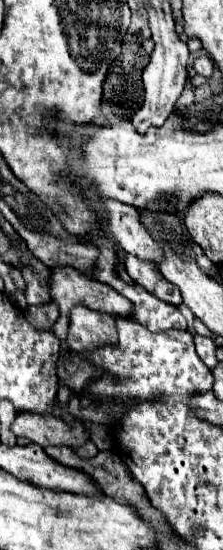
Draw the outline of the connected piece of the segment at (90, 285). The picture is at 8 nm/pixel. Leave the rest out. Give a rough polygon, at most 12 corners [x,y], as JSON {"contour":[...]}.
{"contour":[[55,268],[51,296],[60,316],[52,328],[67,338],[69,308],[85,304],[133,318],[133,304],[75,268]]}

